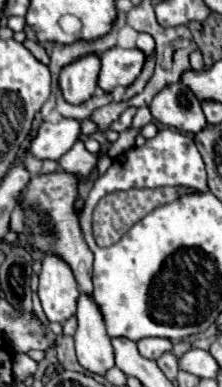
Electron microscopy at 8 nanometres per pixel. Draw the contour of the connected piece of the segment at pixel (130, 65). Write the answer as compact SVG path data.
M114 46L106 50L100 60L102 68L98 76L98 86L104 92L110 92L114 86L130 86L140 76L146 56L138 48L124 50L120 46Z

